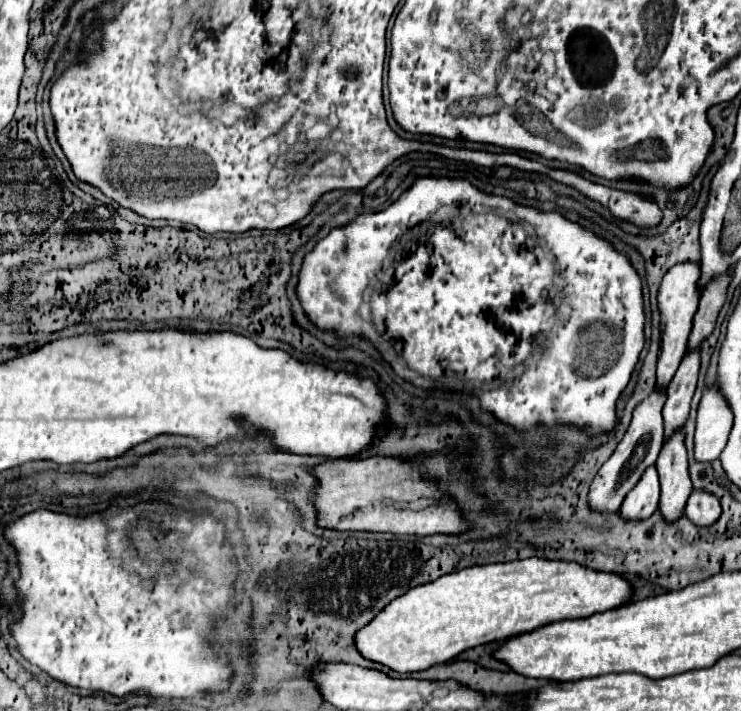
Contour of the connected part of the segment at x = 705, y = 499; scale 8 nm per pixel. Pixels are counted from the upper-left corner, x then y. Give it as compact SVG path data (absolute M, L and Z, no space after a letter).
M694 489L688 503L686 503L686 509L684 513L700 527L708 527L710 523L714 523L718 519L718 515L722 513L720 509L720 501L716 495L708 493L708 491L700 491L700 489Z

